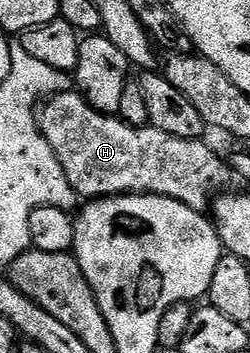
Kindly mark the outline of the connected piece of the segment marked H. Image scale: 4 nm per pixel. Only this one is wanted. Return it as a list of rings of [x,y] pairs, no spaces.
[[[76,91],[55,94],[43,106],[38,120],[40,131],[56,152],[56,158],[64,168],[66,179],[72,184],[72,190],[84,199],[118,197],[130,193],[157,193],[160,197],[172,197],[175,201],[200,211],[205,208],[203,205],[227,183],[228,173],[230,177],[230,169],[225,158],[204,145],[203,140],[187,141],[171,137],[151,127],[129,125],[119,116],[99,113]]]

